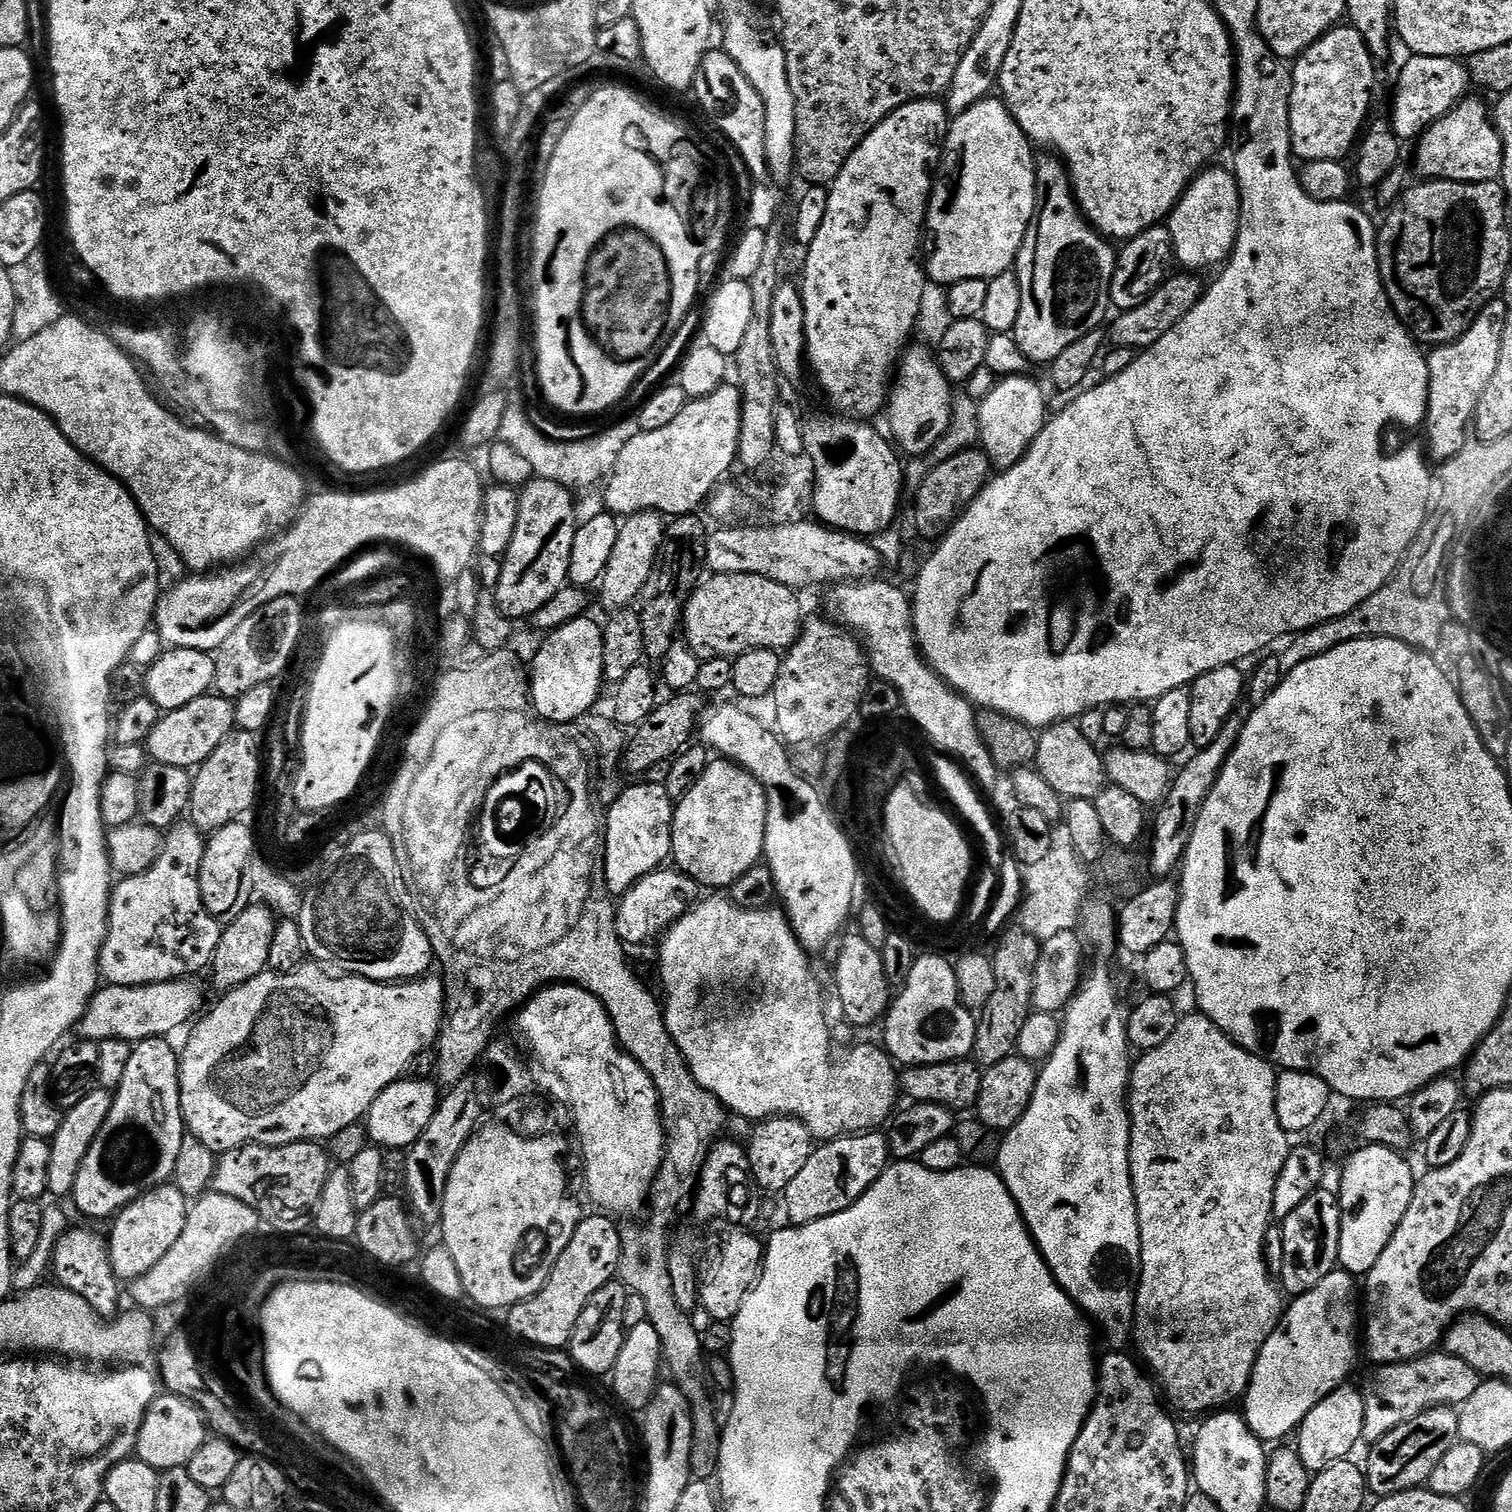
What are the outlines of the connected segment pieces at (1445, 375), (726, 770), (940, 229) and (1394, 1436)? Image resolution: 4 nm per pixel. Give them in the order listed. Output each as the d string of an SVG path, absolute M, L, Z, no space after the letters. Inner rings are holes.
M1497 298L1482 309L1472 325L1452 344L1433 347L1428 357L1428 428L1427 451L1440 460L1451 461L1463 450L1469 439L1468 432L1476 415L1476 407L1490 386L1490 378L1498 370L1500 339L1504 322L1509 319L1510 309L1503 299ZM1468 428L1468 432L1467 432ZM1468 436L1468 437L1467 437Z
M713 759L694 790L679 797L675 805L672 822L675 867L705 889L731 889L736 880L761 863L767 817L768 794L760 783L739 764Z
M989 98L979 100L974 106L959 113L951 121L946 137L946 147L942 152L942 172L944 168L944 177L935 181L932 194L928 202L928 215L926 217L926 228L929 233L933 232L936 237L932 240L932 253L926 256L926 274L927 277L937 280L943 286L951 286L969 280L970 278L982 278L990 281L996 276L1000 276L1003 272L1009 271L1013 267L1012 263L1016 260L1016 255L1020 252L1020 247L1024 244L1024 239L1029 239L1030 229L1033 227L1034 221L1038 215L1038 185L1036 183L1036 166L1037 157L1032 157L1034 151L1033 145L1030 143L1023 130L1018 126L1018 122L1013 120L1012 111L1008 105L1000 98Z
M1455 1407L1431 1408L1418 1418L1410 1418L1410 1422L1402 1422L1394 1430L1386 1433L1382 1439L1375 1441L1368 1452L1366 1475L1368 1491L1373 1497L1383 1498L1399 1492L1410 1492L1427 1485L1430 1474L1434 1474L1434 1466L1442 1462L1442 1454L1457 1443L1459 1411Z

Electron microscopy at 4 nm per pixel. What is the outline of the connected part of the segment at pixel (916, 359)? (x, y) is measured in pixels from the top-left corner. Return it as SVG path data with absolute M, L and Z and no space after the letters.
M909 347L898 365L898 375L886 405L895 447L901 453L927 457L951 425L953 401L954 388L940 368L939 359L924 348Z

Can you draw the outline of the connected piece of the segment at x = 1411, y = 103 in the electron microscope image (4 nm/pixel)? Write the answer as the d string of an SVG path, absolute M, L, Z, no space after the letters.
M1409 55L1408 64L1400 69L1396 84L1396 101L1392 104L1392 128L1400 140L1415 141L1434 122L1438 122L1447 115L1452 108L1456 107L1461 100L1469 95L1468 84L1470 85L1470 72L1467 67L1463 68L1460 60L1450 58L1434 58L1433 56Z

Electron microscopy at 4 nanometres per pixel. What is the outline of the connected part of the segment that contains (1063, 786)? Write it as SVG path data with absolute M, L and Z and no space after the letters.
M1076 722L1053 724L1039 733L1034 767L1065 801L1095 801L1096 795L1106 786L1101 749L1082 738L1082 730Z

